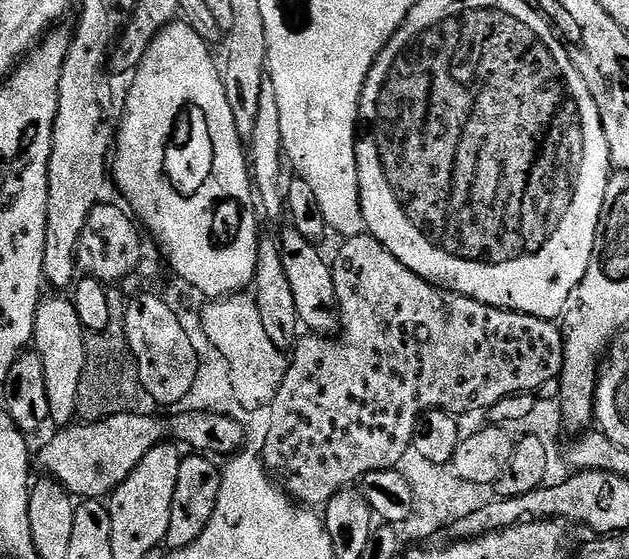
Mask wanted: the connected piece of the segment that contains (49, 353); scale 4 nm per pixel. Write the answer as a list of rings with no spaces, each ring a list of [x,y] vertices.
[[[45,297],[36,310],[34,319],[33,351],[44,366],[45,390],[48,395],[49,421],[55,427],[70,426],[77,415],[76,398],[79,396],[80,375],[86,361],[86,332],[78,318],[73,301]]]

